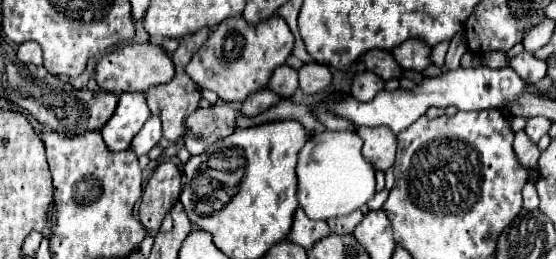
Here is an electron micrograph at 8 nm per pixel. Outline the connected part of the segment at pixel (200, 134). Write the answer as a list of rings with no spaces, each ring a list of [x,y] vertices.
[[[226,102],[208,106],[208,108],[198,108],[186,120],[184,142],[188,152],[202,154],[208,146],[232,134],[236,130],[234,118],[236,118],[236,110]]]

